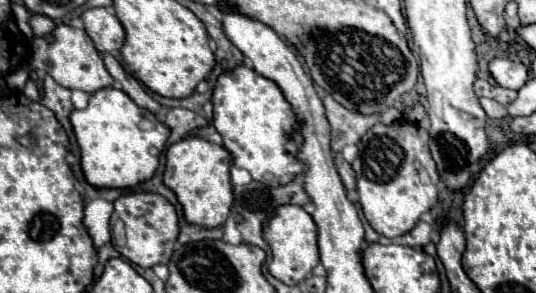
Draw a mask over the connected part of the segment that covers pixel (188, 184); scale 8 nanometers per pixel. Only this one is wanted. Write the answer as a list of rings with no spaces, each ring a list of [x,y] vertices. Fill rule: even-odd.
[[[187,138],[167,148],[167,164],[163,184],[171,188],[183,206],[183,216],[189,224],[201,228],[223,226],[231,214],[233,190],[229,182],[231,156],[223,146],[215,146],[201,138]]]

